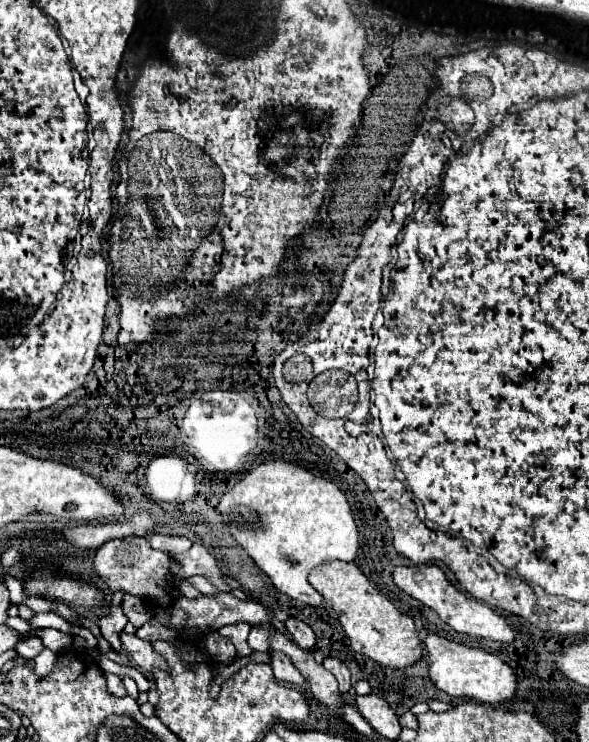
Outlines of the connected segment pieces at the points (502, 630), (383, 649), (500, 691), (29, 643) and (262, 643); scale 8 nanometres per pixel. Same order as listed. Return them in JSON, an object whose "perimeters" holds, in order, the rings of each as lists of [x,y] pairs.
{"perimeters":[[[[417,565],[417,567],[395,567],[393,571],[393,581],[395,585],[411,595],[413,599],[421,601],[423,605],[431,607],[447,625],[451,625],[457,633],[465,633],[471,637],[481,637],[489,641],[501,641],[501,643],[511,643],[515,639],[515,631],[507,625],[507,621],[487,605],[481,605],[477,599],[467,597],[461,593],[457,587],[453,587],[445,573],[437,565]]],[[[345,561],[323,563],[309,573],[309,583],[335,609],[337,619],[353,651],[367,655],[369,659],[393,669],[413,665],[415,661],[421,659],[423,643],[415,635],[413,619],[401,613],[395,605],[391,605],[391,601],[369,583],[369,579],[359,571],[355,563],[345,563]]],[[[427,633],[425,649],[429,659],[429,679],[437,685],[437,689],[445,691],[447,695],[467,697],[479,703],[495,705],[511,699],[517,689],[517,679],[513,669],[507,663],[503,663],[495,653],[453,643],[449,639],[439,637],[437,633]]],[[[23,635],[21,641],[15,645],[17,655],[21,655],[23,659],[33,659],[35,655],[39,655],[41,649],[43,649],[41,639],[39,637],[29,637],[29,635]]],[[[255,626],[249,633],[249,647],[255,651],[267,652],[269,647],[270,633],[269,629],[261,626]]]]}

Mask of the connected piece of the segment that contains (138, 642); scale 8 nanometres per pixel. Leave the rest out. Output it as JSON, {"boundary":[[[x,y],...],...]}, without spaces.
{"boundary":[[[125,631],[121,633],[121,641],[123,641],[123,649],[125,649],[127,657],[141,671],[147,671],[147,673],[151,673],[153,669],[161,669],[165,673],[171,671],[169,665],[167,665],[167,661],[155,649],[151,649],[151,643],[149,641],[143,641],[137,635],[127,635]]]}

